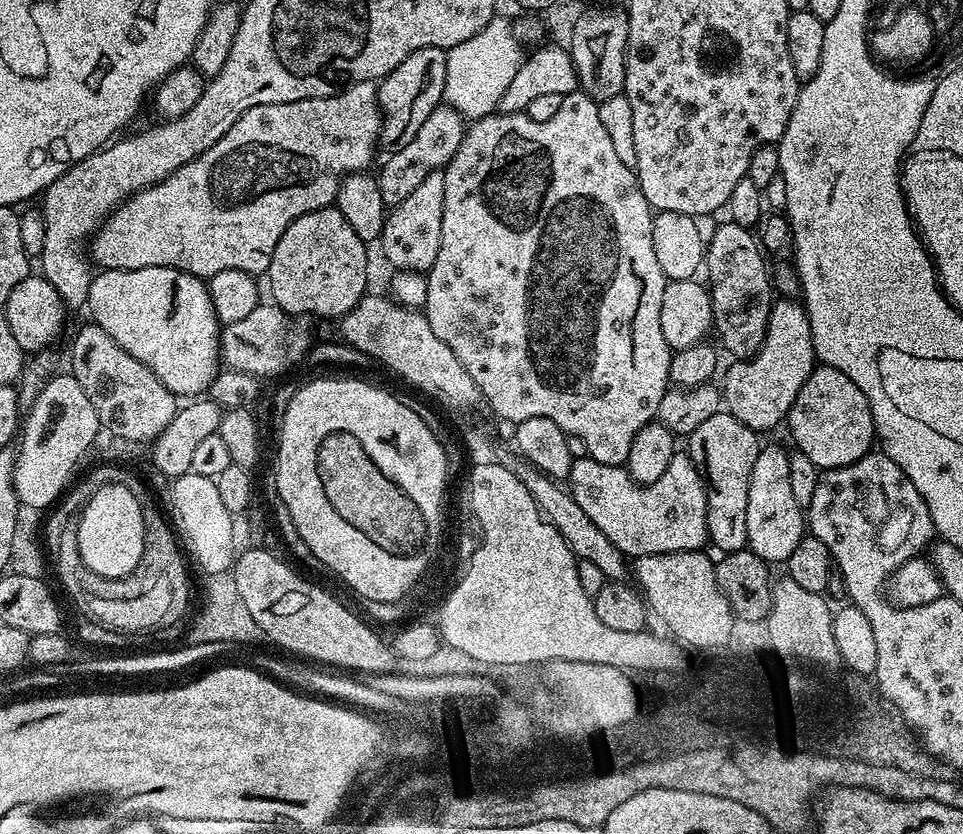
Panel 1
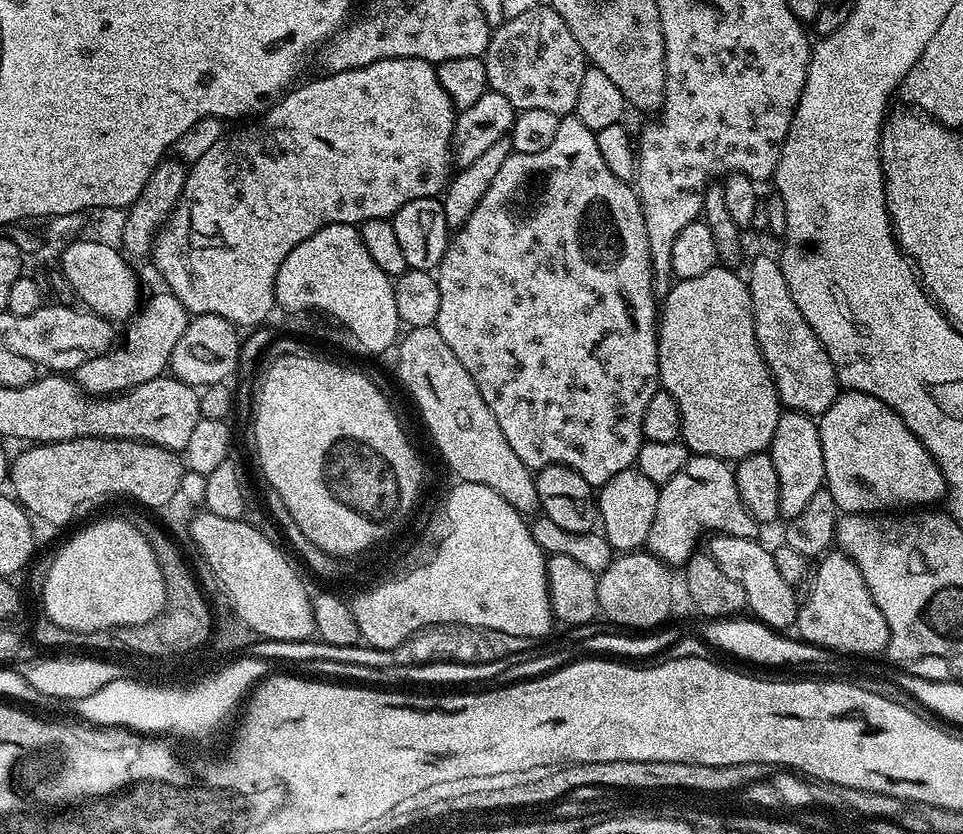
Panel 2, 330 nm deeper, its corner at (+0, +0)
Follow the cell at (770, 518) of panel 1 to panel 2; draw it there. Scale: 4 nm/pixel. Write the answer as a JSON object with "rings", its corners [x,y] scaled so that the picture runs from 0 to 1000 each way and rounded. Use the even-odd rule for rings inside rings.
{"rings":[[[811,493],[808,511],[804,511],[800,546],[804,564],[808,564],[810,616],[815,625],[820,625],[833,616],[841,597],[845,597],[845,592],[849,592],[857,584],[850,507],[835,494]]]}

